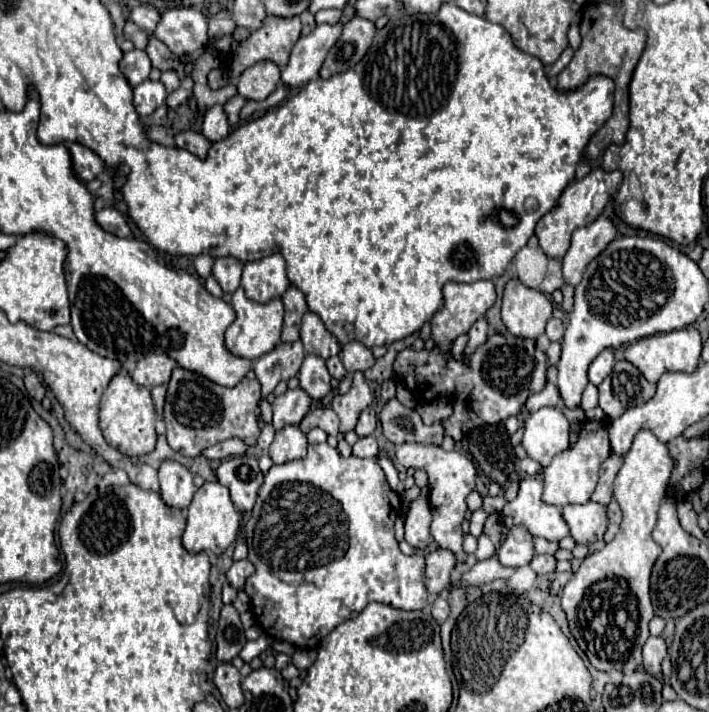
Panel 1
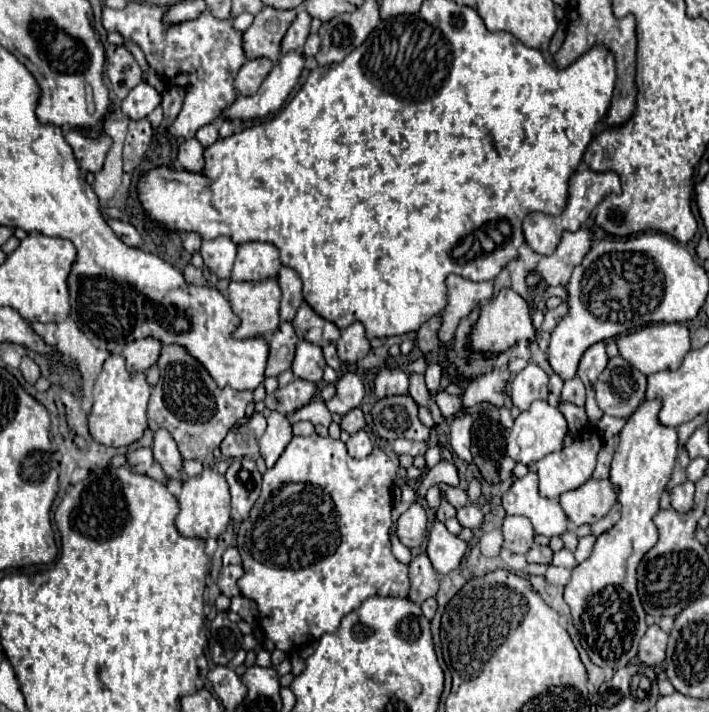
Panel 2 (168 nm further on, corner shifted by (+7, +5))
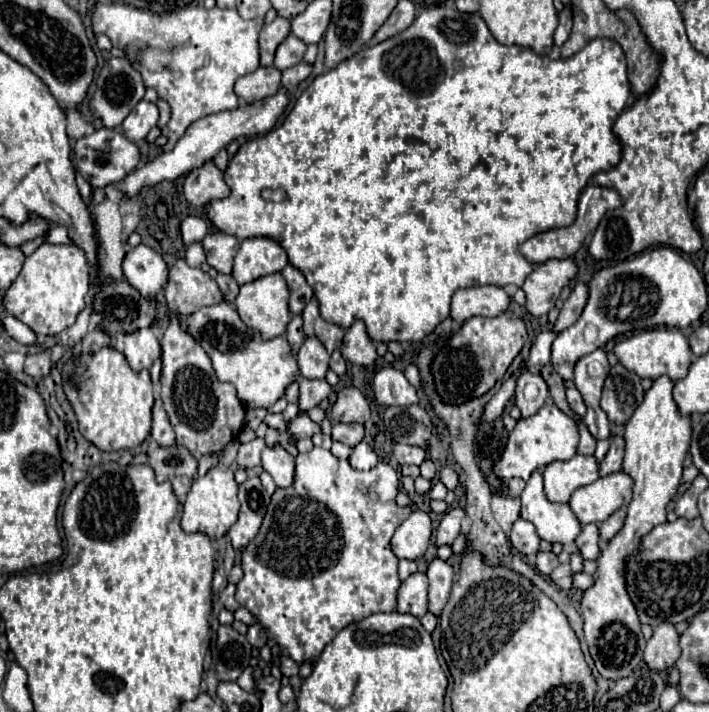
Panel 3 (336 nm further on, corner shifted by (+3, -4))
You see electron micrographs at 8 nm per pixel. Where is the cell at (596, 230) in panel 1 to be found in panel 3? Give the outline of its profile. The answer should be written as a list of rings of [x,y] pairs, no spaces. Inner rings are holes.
[[[573,258],[567,260],[547,260],[545,264],[537,266],[537,270],[533,270],[525,284],[521,286],[525,292],[525,308],[531,316],[543,316],[547,314],[559,294],[561,288],[569,284],[571,278],[575,278],[577,274],[577,266],[573,262]]]

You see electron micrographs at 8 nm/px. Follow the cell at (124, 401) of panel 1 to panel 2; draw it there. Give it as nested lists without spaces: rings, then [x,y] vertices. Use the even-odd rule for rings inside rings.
[[[111,355],[93,387],[93,407],[89,415],[89,433],[95,441],[107,447],[127,447],[143,437],[147,429],[147,401],[151,387],[143,373],[129,373],[125,369],[125,359],[121,355]]]

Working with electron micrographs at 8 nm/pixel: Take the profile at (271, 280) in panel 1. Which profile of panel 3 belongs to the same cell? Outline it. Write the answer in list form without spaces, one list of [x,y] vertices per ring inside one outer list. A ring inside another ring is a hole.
[[[255,236],[241,242],[241,248],[233,260],[231,276],[241,286],[261,276],[281,272],[285,266],[287,254],[279,246],[279,242],[267,236]]]

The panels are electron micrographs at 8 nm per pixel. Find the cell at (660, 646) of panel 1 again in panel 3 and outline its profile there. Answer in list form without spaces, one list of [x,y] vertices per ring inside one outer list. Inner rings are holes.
[[[659,624],[653,630],[653,636],[647,640],[643,660],[651,670],[663,672],[677,662],[679,654],[681,654],[679,634],[677,634],[675,626],[673,624]]]

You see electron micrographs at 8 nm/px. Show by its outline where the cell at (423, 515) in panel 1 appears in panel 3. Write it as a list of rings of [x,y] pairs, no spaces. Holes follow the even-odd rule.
[[[415,510],[411,516],[395,530],[391,538],[391,550],[397,558],[405,560],[419,560],[427,546],[431,536],[431,520],[425,512]]]

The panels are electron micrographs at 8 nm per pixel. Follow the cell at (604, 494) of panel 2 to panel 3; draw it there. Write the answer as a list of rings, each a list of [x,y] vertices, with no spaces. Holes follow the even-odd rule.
[[[621,470],[613,472],[613,476],[601,476],[593,484],[577,488],[569,506],[581,524],[599,524],[619,508],[627,506],[631,498],[633,478]]]

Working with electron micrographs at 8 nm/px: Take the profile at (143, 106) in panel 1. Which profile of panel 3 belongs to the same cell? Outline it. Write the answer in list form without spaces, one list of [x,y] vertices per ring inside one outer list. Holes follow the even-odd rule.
[[[141,100],[133,112],[125,118],[123,122],[123,132],[133,140],[133,142],[141,142],[145,140],[145,136],[149,134],[149,130],[157,124],[159,120],[159,110],[155,104]]]

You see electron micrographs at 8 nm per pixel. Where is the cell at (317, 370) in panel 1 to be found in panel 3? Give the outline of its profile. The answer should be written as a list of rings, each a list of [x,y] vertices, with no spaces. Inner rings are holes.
[[[307,336],[297,352],[299,372],[303,378],[325,378],[329,370],[329,354],[317,336]]]

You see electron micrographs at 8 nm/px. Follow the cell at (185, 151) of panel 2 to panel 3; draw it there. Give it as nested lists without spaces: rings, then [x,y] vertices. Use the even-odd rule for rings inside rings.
[[[213,162],[191,170],[183,184],[183,194],[191,206],[207,206],[211,200],[227,198],[229,192],[223,172]]]

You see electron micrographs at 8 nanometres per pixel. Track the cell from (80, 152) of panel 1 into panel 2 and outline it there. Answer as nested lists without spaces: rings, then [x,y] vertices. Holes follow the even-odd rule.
[[[69,129],[65,139],[71,145],[71,149],[75,153],[75,159],[77,159],[77,163],[83,171],[97,173],[103,167],[105,155],[111,147],[111,139],[105,133],[99,139],[89,139],[83,131]]]

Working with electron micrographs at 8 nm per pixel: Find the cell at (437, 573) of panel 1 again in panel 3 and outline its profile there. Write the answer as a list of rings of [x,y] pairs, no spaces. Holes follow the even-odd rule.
[[[421,572],[411,574],[397,592],[397,612],[409,612],[417,618],[427,612],[427,576]]]

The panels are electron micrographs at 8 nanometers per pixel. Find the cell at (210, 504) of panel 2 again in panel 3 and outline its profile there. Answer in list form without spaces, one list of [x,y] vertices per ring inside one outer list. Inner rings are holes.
[[[211,468],[205,476],[199,476],[189,494],[187,494],[187,502],[185,502],[185,512],[183,512],[183,520],[181,520],[181,528],[185,532],[203,532],[209,538],[221,538],[227,534],[227,530],[235,524],[237,514],[239,514],[239,498],[237,498],[237,482],[233,478],[233,470],[231,468]]]

